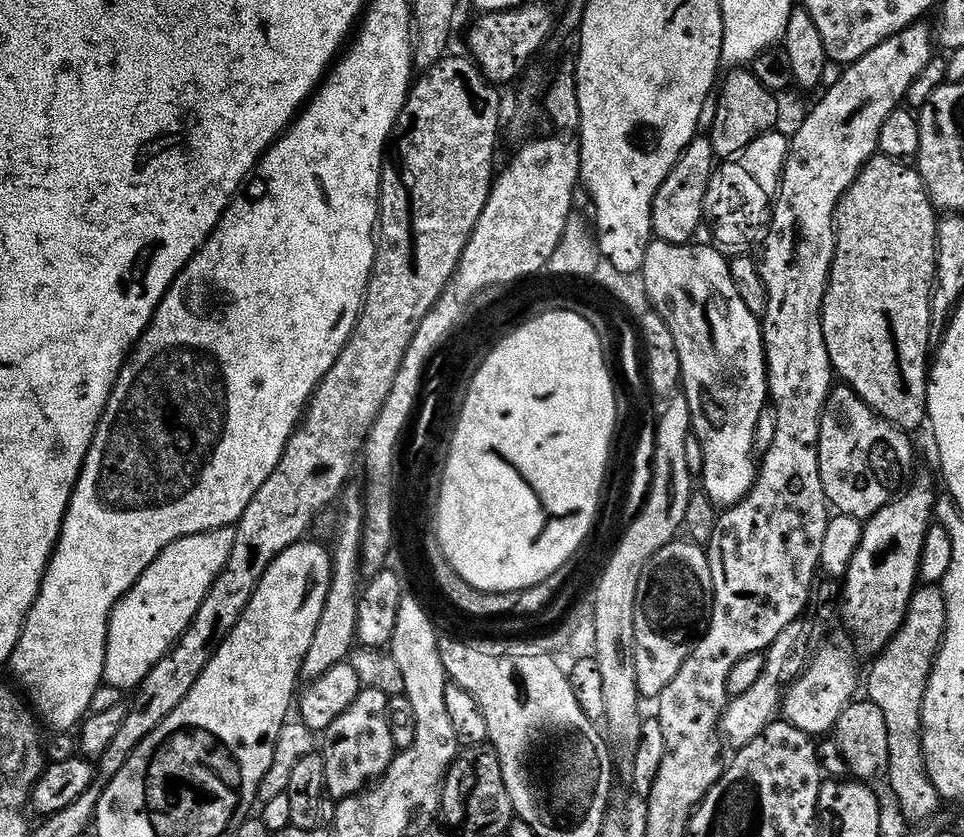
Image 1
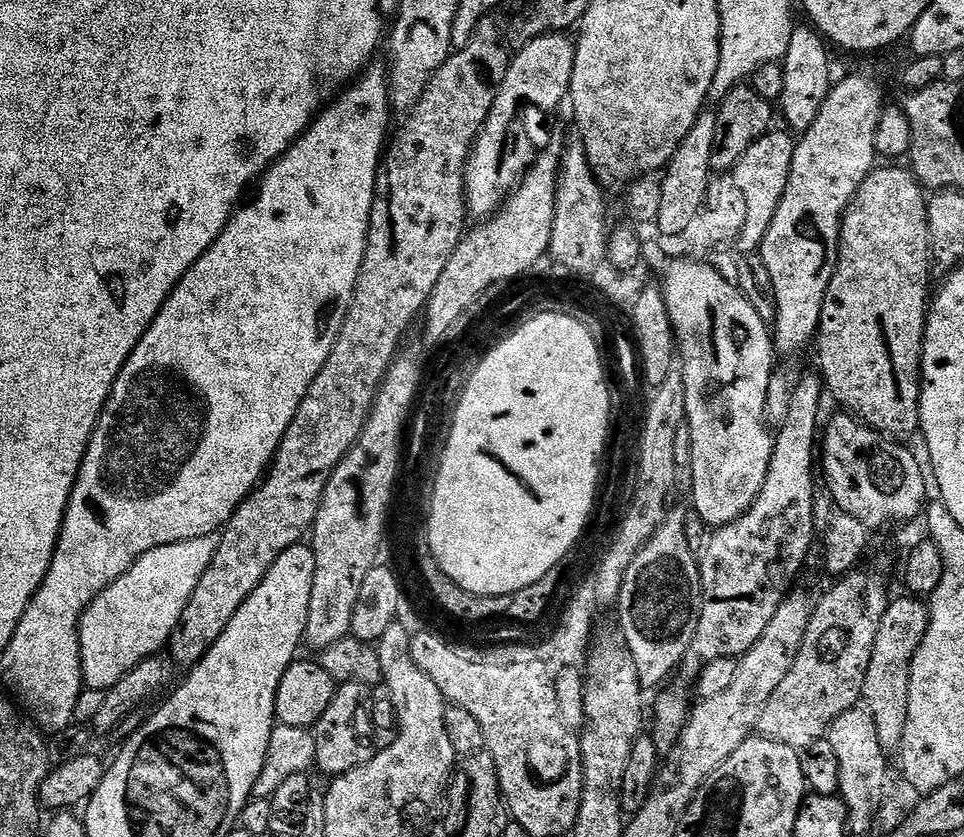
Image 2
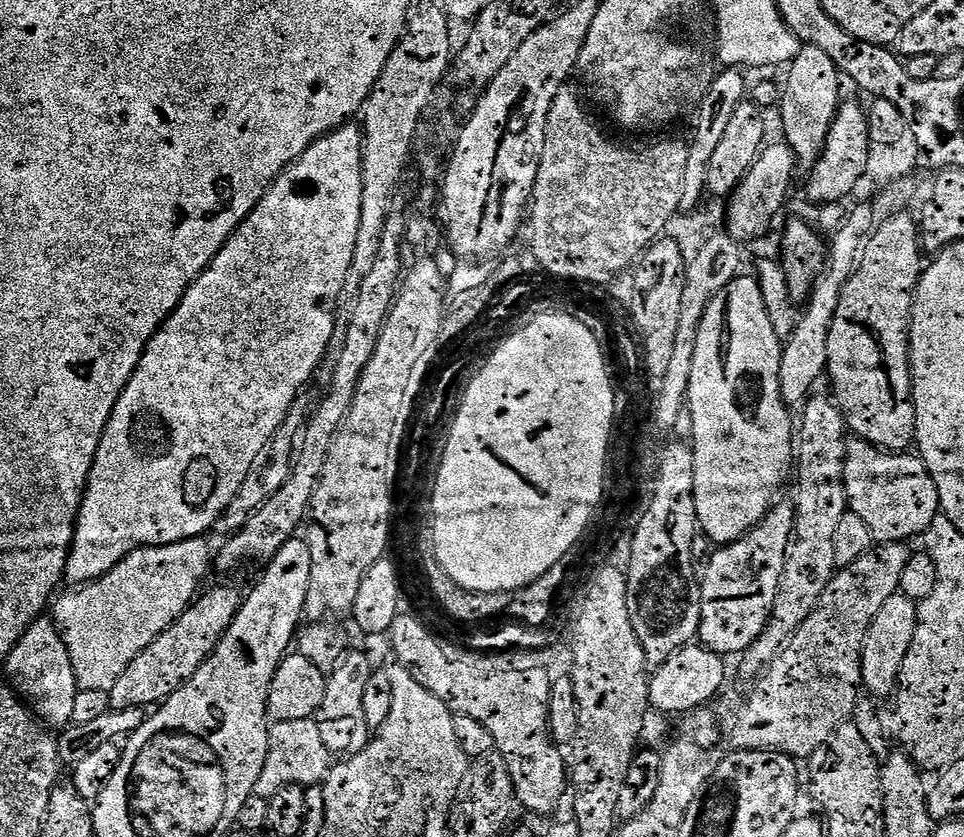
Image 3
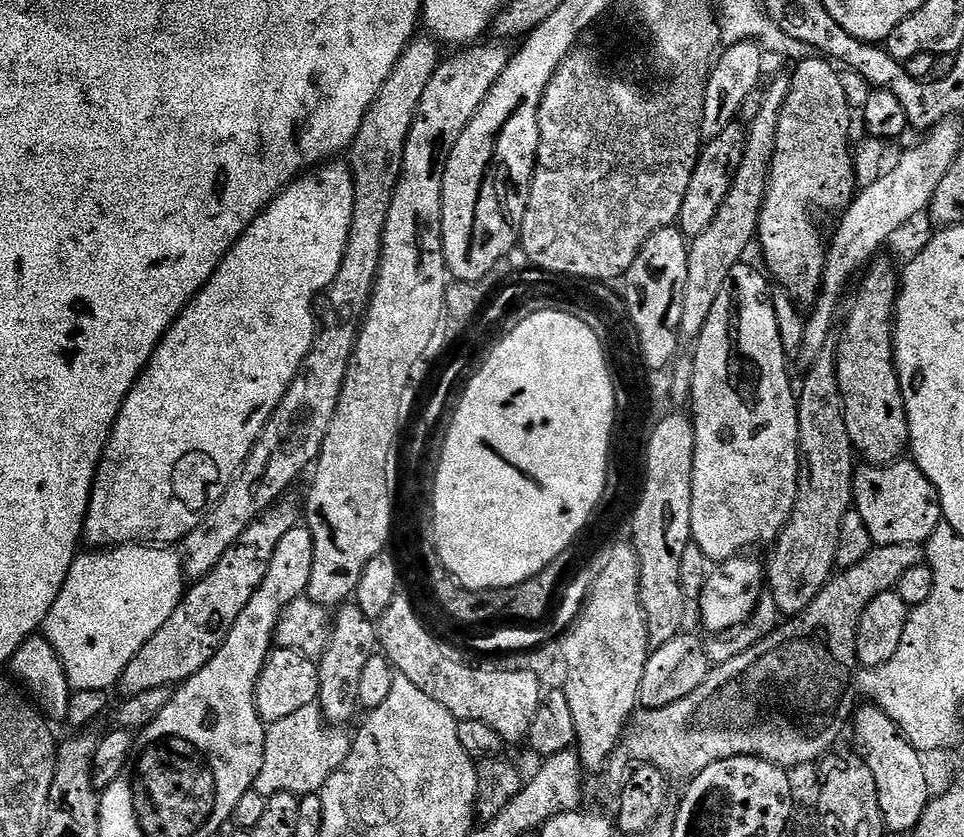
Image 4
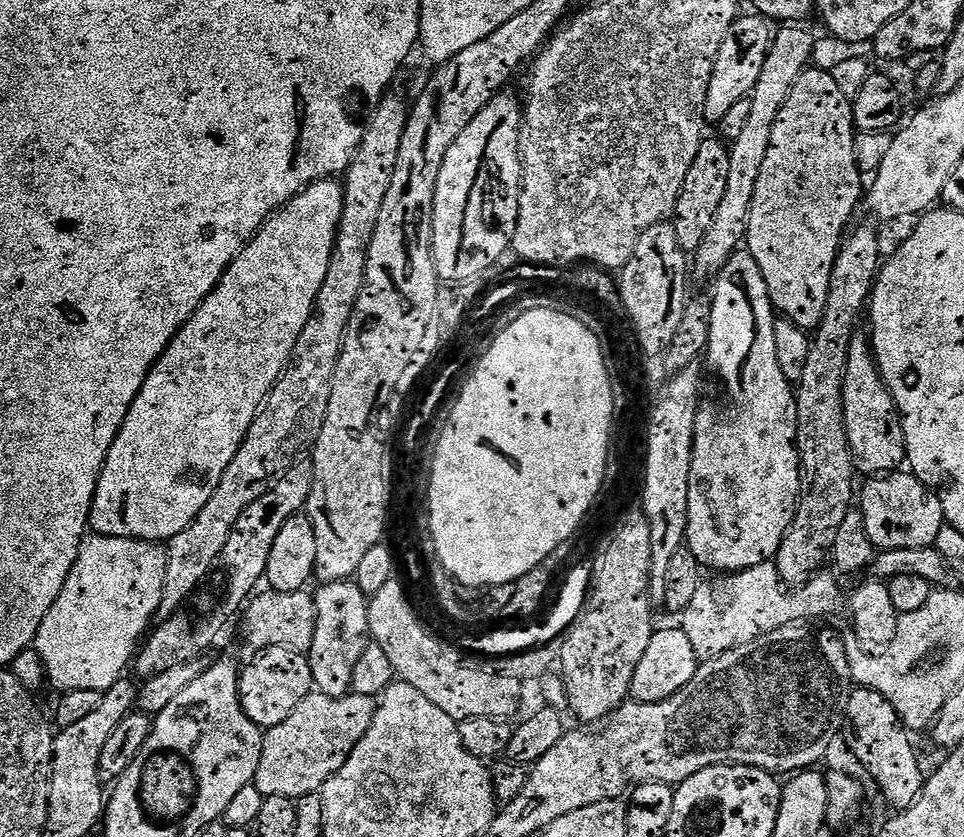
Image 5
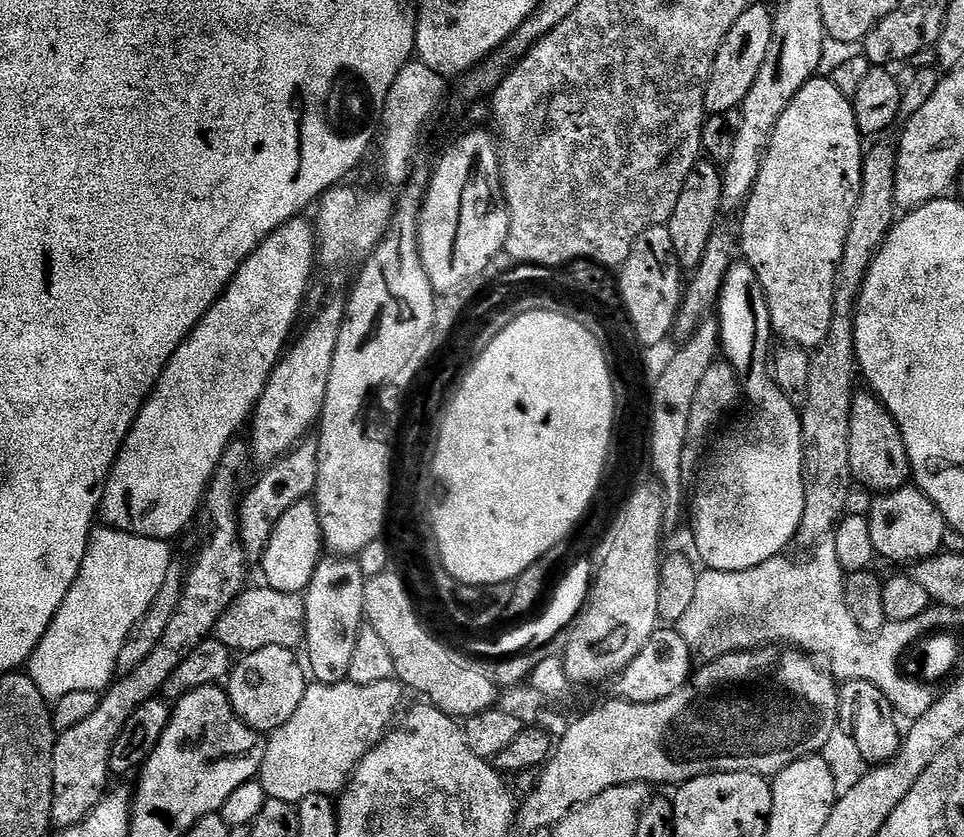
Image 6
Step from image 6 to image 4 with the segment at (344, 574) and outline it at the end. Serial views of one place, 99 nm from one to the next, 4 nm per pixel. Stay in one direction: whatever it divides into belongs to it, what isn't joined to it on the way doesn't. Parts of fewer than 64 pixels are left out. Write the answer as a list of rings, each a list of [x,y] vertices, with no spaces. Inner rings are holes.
[[[348,602],[335,613],[328,649],[318,657],[320,666],[320,713],[333,726],[348,726],[360,708],[358,678],[366,662],[378,652],[378,628],[354,602]]]

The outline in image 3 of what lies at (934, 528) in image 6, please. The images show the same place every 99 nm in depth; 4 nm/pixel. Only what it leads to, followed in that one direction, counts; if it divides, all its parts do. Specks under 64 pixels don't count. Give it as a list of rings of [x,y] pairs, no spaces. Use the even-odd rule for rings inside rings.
[[[859,438],[849,439],[846,458],[844,459],[844,485],[846,486],[846,494],[848,495],[851,512],[858,514],[858,518],[862,518],[862,522],[866,522],[866,526],[870,526],[870,534],[876,544],[903,544],[911,541],[911,536],[916,536],[916,538],[923,537],[924,532],[930,526],[930,522],[934,522],[934,518],[941,515],[940,499],[938,498],[938,490],[934,486],[934,478],[928,473],[928,467],[924,465],[923,460],[916,454],[886,452],[882,448],[875,448],[873,444],[865,440]]]

